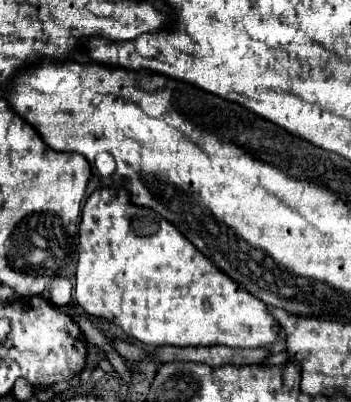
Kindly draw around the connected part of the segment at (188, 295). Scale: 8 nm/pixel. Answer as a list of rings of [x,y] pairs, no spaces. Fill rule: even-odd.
[[[99,188],[85,206],[77,235],[77,282],[75,298],[79,306],[97,318],[105,318],[125,330],[131,338],[147,346],[231,346],[263,348],[275,342],[277,322],[267,304],[223,274],[211,258],[199,250],[161,214],[129,202],[129,192]]]

